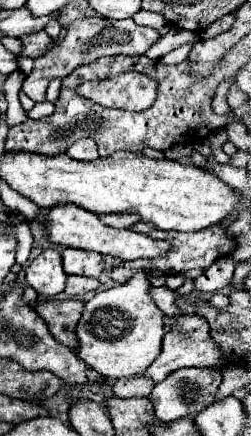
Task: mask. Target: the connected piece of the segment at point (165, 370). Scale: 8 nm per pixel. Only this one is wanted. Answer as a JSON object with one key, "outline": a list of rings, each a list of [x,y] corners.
{"outline":[[[183,314],[177,316],[175,326],[165,334],[163,350],[159,358],[149,366],[149,370],[143,374],[147,378],[153,378],[153,382],[161,382],[167,374],[187,368],[187,366],[199,366],[199,368],[215,368],[217,362],[221,362],[221,350],[217,350],[217,344],[213,342],[209,334],[209,324],[197,314]]]}

